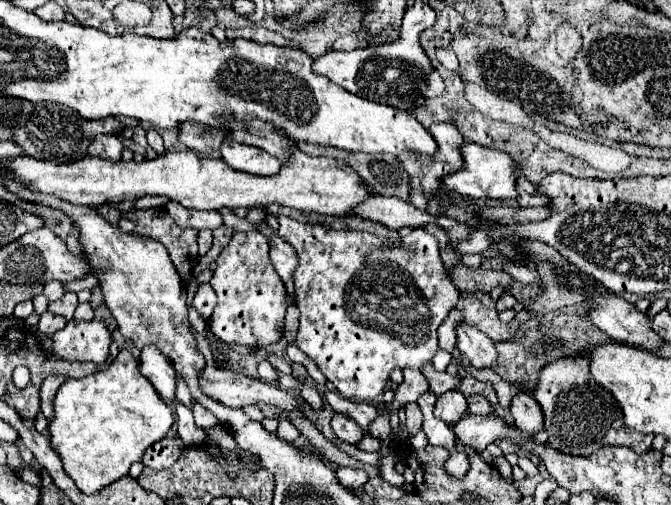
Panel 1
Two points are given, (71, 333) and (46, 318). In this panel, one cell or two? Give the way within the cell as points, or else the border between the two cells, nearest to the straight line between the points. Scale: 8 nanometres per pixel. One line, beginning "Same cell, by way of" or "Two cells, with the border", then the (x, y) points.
Two cells, with the border (40, 335), (44, 335), (46, 338), (53, 339), (54, 334), (58, 332), (58, 330), (64, 328), (64, 326), (66, 326), (67, 324), (67, 321)

